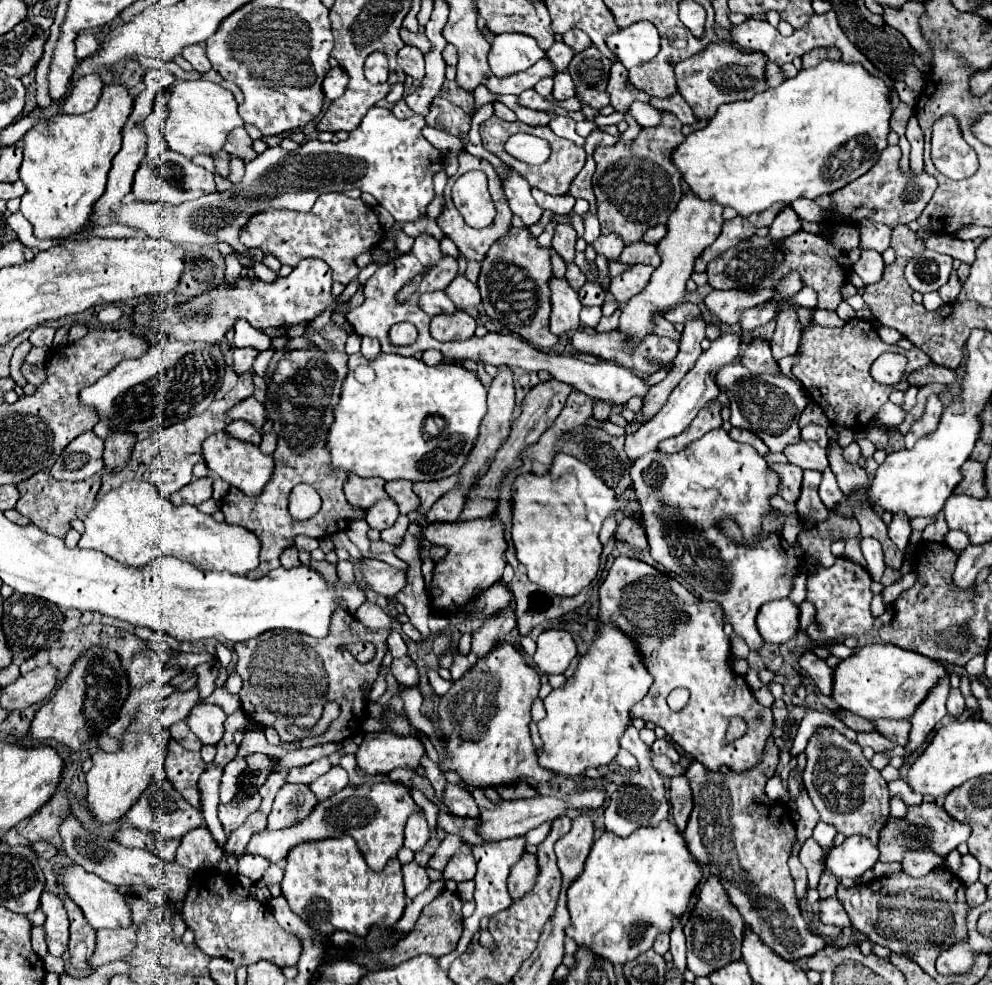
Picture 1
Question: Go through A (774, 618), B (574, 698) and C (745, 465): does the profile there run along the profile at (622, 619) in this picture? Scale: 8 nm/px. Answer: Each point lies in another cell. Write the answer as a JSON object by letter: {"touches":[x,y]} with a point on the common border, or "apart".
{"A":"apart","B":{"touches":[642,657]},"C":{"touches":[713,602]}}

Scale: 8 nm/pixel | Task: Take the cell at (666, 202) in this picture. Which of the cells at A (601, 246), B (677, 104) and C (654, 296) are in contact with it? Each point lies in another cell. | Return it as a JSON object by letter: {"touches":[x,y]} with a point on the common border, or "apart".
{"A":{"touches":[615,234]},"B":{"touches":[674,115]},"C":{"touches":[673,209]}}

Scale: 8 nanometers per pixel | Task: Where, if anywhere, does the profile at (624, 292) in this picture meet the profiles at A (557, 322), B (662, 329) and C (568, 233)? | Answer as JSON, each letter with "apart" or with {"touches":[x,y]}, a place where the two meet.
{"A":"apart","B":"apart","C":"apart"}

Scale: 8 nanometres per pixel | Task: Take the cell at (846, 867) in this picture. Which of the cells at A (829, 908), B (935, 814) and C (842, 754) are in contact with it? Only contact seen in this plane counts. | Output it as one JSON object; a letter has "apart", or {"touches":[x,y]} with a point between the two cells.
{"A":"apart","B":{"touches":[879,851]},"C":{"touches":[864,837]}}

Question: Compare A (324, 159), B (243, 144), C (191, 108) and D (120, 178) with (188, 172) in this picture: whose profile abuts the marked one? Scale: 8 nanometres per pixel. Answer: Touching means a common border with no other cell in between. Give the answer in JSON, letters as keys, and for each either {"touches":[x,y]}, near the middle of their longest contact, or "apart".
{"A":{"touches":[173,203]},"B":"apart","C":{"touches":[179,153]},"D":{"touches":[133,176]}}

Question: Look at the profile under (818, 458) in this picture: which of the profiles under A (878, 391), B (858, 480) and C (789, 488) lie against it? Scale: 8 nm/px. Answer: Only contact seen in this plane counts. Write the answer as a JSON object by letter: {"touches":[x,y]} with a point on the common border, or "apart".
{"A":"apart","B":{"touches":[827,457]},"C":{"touches":[796,466]}}

